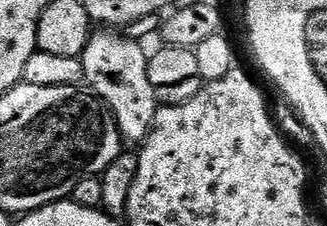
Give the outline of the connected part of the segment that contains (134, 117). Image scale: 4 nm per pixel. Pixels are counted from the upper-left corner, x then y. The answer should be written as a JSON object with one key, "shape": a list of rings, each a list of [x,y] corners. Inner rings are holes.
{"shape":[[[98,30],[93,33],[88,46],[80,57],[86,75],[85,83],[108,109],[109,115],[118,124],[118,135],[123,141],[131,140],[141,145],[154,127],[154,119],[160,107],[158,95],[152,82],[148,82],[147,49],[142,49],[134,40],[117,36],[114,30]]]}

